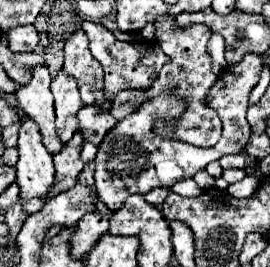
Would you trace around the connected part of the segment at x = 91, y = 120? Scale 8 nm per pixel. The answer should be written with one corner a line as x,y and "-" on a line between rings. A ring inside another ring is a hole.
97,105
83,107
77,113
77,117
79,117
81,135
95,145
99,145
103,141
103,137
113,129
113,125
117,125
117,121
111,117
111,113
99,109

